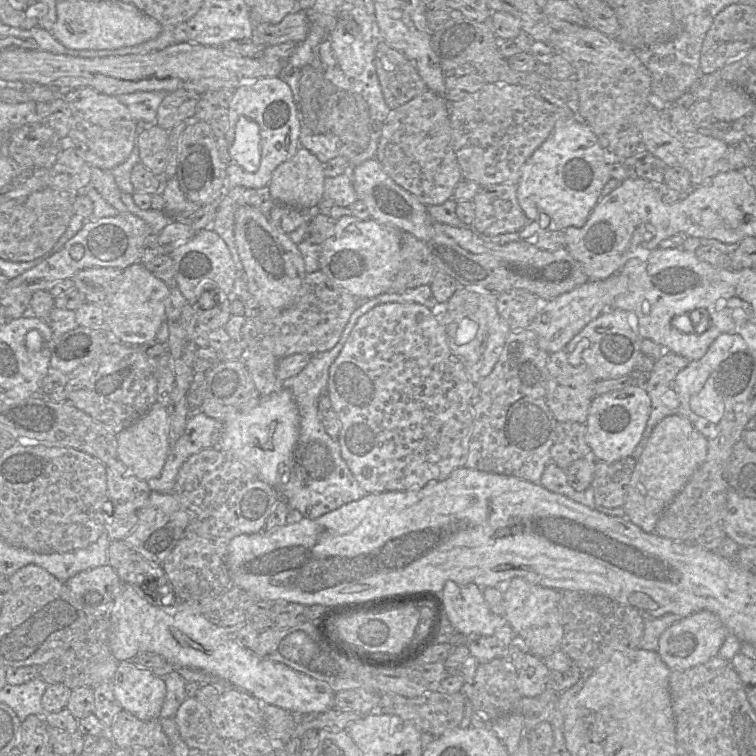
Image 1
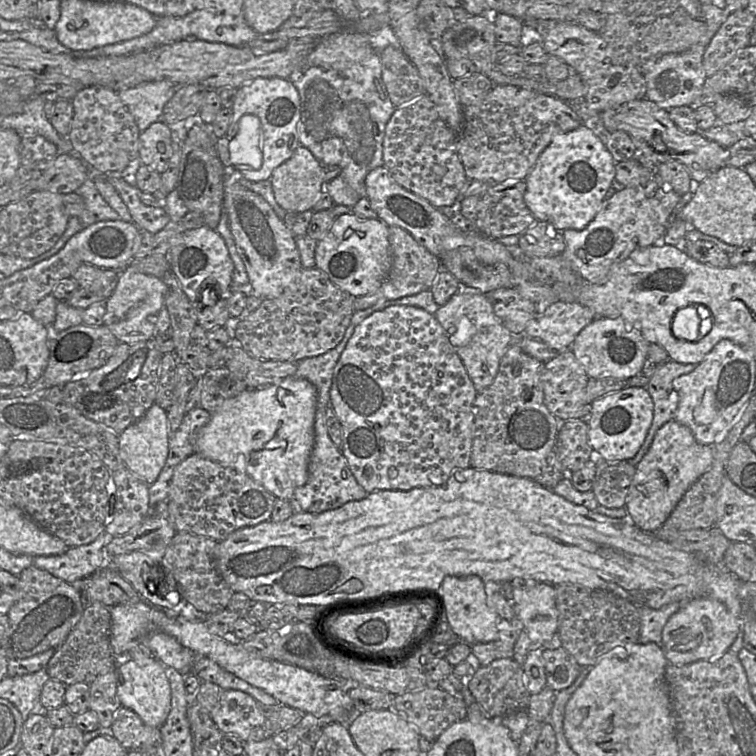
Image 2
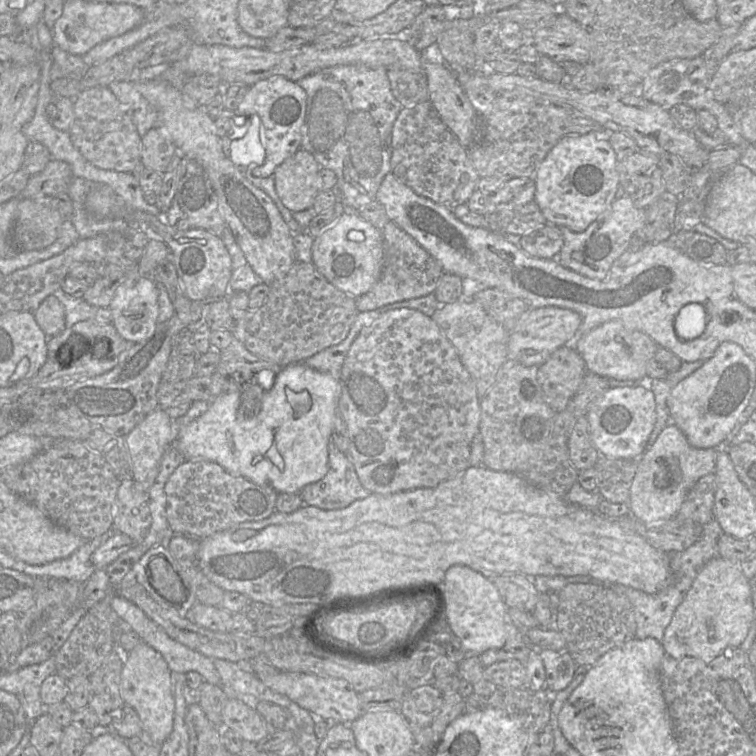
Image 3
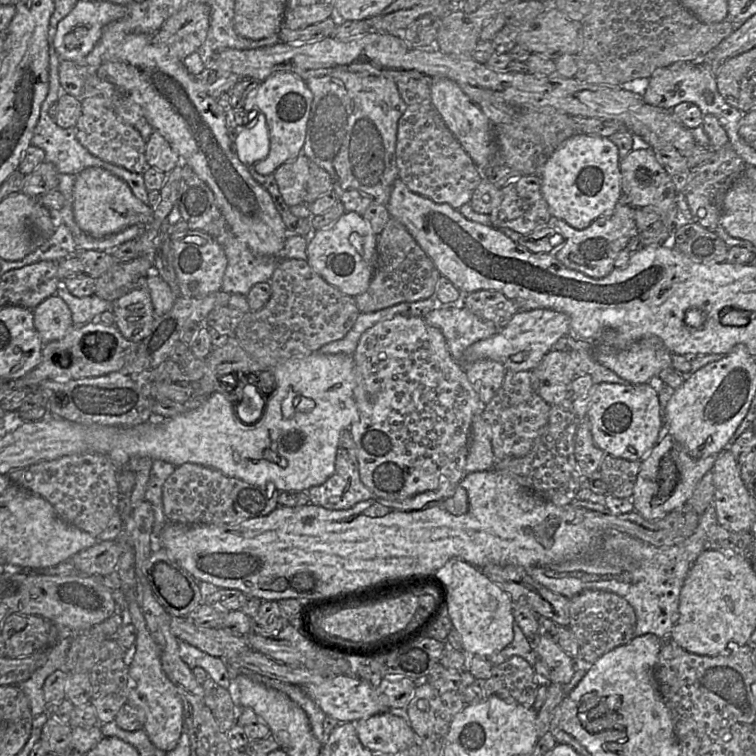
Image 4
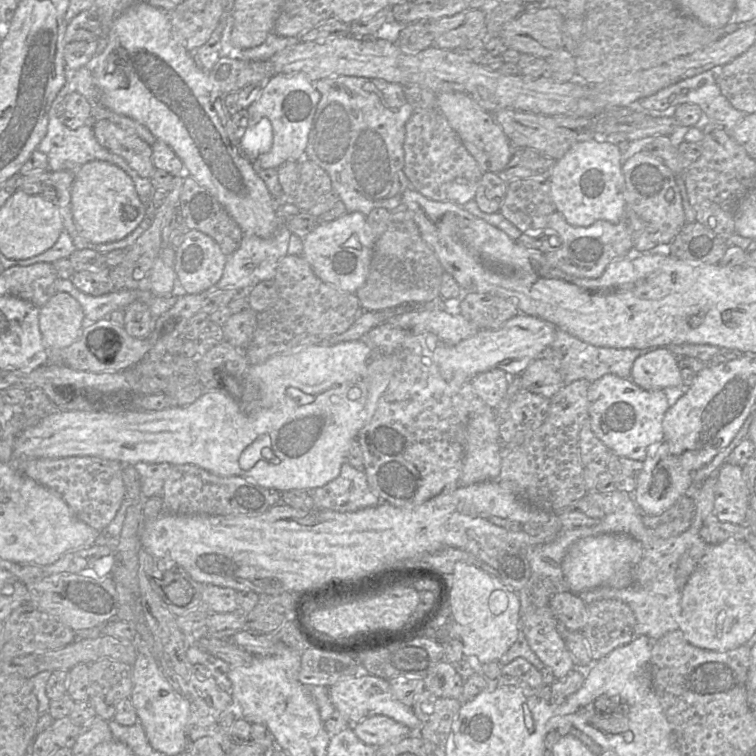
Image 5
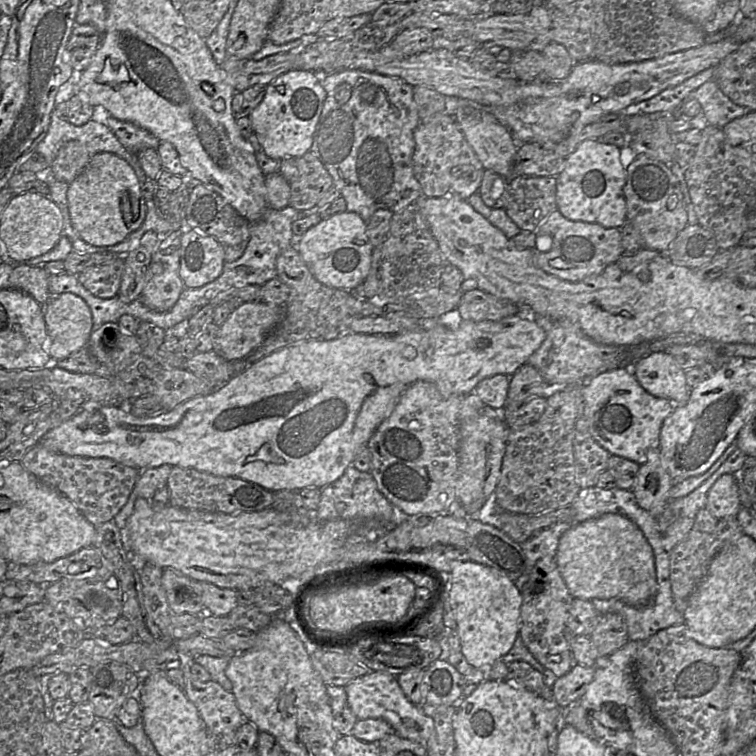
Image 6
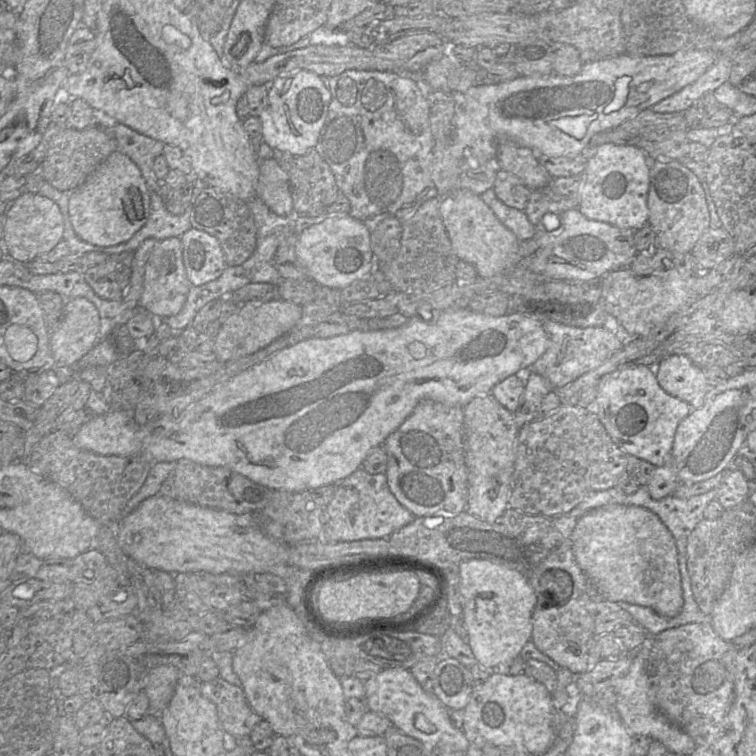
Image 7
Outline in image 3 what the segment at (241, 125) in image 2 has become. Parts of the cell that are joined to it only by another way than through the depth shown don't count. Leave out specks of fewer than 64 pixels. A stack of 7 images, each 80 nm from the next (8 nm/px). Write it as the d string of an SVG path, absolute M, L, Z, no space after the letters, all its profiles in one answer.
M251 115L248 129L242 138L233 140L230 145L230 159L240 170L261 165L265 160L265 149L260 141L260 117Z

